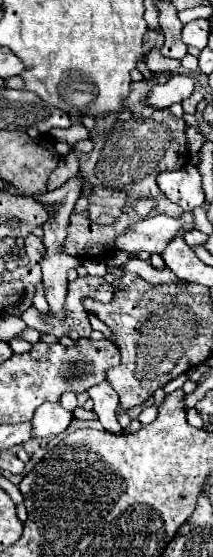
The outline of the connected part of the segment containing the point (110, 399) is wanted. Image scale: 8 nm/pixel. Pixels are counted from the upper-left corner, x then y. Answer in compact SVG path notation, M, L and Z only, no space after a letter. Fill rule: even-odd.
M104 380L92 388L88 388L88 396L94 400L94 412L98 420L102 422L104 430L112 434L120 434L122 426L116 420L116 408L118 408L118 394L112 390L112 386Z

